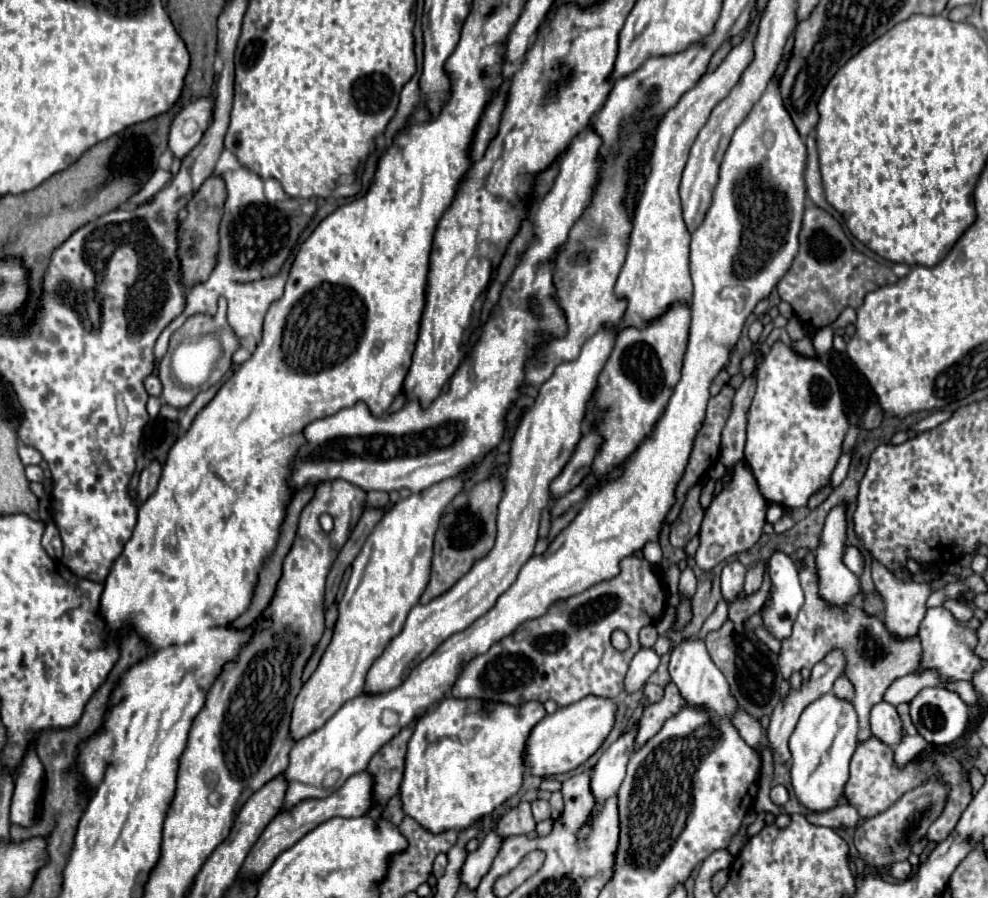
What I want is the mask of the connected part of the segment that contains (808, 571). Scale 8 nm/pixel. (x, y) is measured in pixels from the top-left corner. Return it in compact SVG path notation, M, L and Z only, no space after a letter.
M807 552L807 556L803 558L799 578L805 590L805 604L797 614L791 636L781 640L779 670L783 678L789 680L789 676L793 672L799 672L803 666L813 666L821 662L821 656L825 656L829 648L845 648L845 660L849 660L849 668L845 668L845 678L849 678L855 688L851 704L859 716L857 740L865 742L871 738L871 708L883 700L887 688L897 678L913 674L917 670L917 664L921 664L921 640L917 640L917 636L913 636L913 640L897 640L897 636L889 636L889 632L885 632L883 620L873 620L873 616L865 616L865 612L861 612L861 606L845 604L845 608L833 608L831 604L825 604L825 600L817 596L817 566L813 552Z

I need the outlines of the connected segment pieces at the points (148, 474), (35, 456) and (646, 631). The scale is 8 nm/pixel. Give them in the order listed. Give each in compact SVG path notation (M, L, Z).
M151 462L143 472L141 472L141 480L137 486L137 502L143 504L157 488L157 482L161 478L161 464L159 462Z
M21 446L19 448L19 458L21 458L21 462L27 466L27 464L39 464L43 458L41 458L41 454L33 448L33 446Z
M645 626L645 628L641 630L641 636L639 636L641 648L651 648L651 646L655 644L655 640L657 640L657 630L655 630L655 626Z

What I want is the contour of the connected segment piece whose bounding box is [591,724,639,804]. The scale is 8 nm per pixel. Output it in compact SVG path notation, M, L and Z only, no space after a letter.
M633 724L627 732L623 732L599 758L593 778L591 778L591 792L601 804L605 798L613 796L625 778L625 764L635 748L639 724Z

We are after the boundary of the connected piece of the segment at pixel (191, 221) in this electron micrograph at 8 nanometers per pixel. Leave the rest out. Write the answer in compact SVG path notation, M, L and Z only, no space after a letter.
M211 176L201 190L193 196L193 200L187 204L187 216L185 220L181 220L181 230L179 230L179 258L181 258L181 272L183 272L183 284L189 288L195 282L203 282L207 280L207 276L211 274L213 266L215 266L215 258L217 258L217 244L219 244L219 236L217 236L217 228L219 228L219 220L223 214L223 202L225 202L225 184L219 176Z

